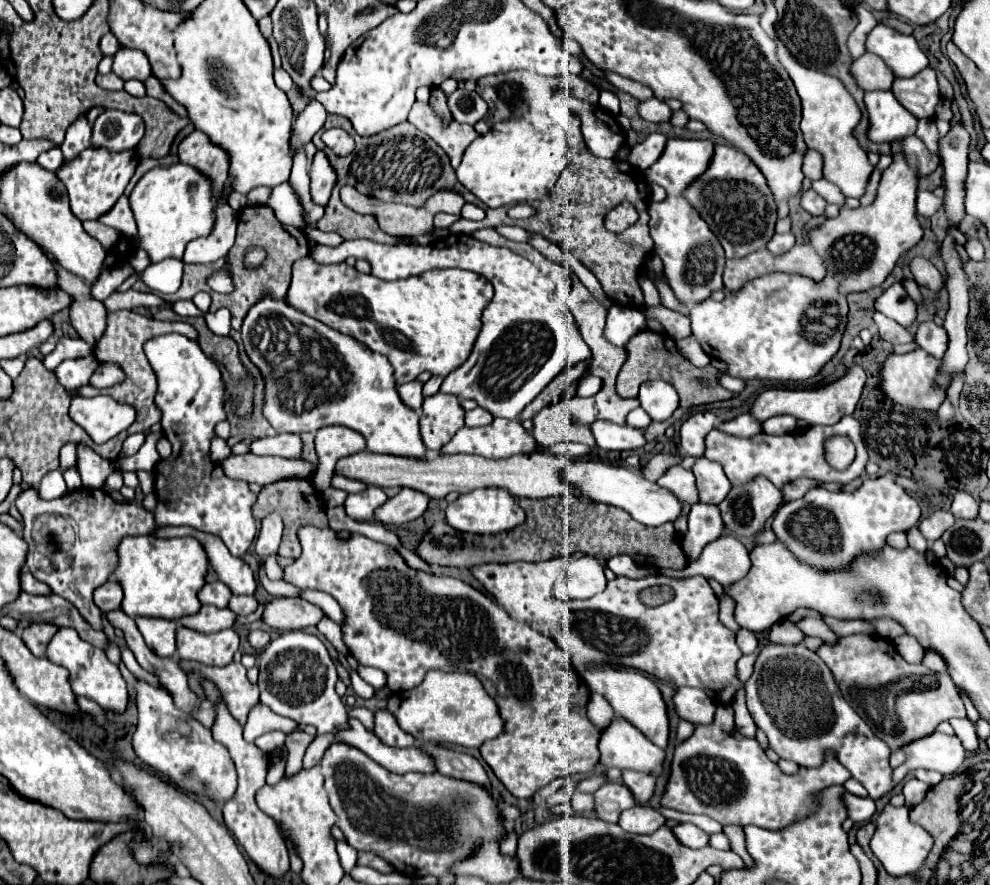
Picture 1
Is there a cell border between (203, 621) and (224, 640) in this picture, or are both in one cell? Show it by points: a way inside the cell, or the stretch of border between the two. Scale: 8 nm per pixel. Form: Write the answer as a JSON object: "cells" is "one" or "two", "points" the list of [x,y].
{"cells":"two","points":[[178,625],[184,626],[186,627],[186,629],[192,631],[197,631],[201,634],[215,633],[218,631],[223,631],[225,628],[235,627]]}

